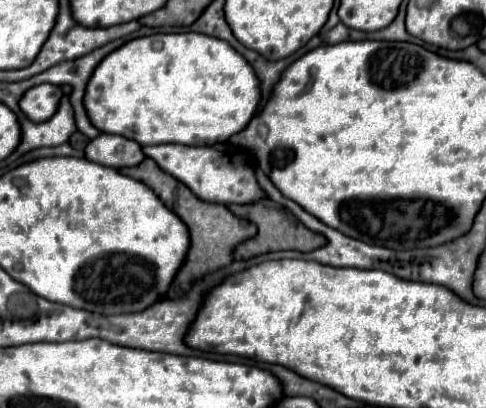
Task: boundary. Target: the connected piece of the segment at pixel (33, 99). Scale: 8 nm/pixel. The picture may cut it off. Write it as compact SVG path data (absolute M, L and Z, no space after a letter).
M39 84L39 86L33 86L31 90L27 90L21 96L19 108L23 110L23 114L29 120L33 120L33 122L45 122L45 120L49 120L55 114L61 96L63 94L61 94L59 86Z

